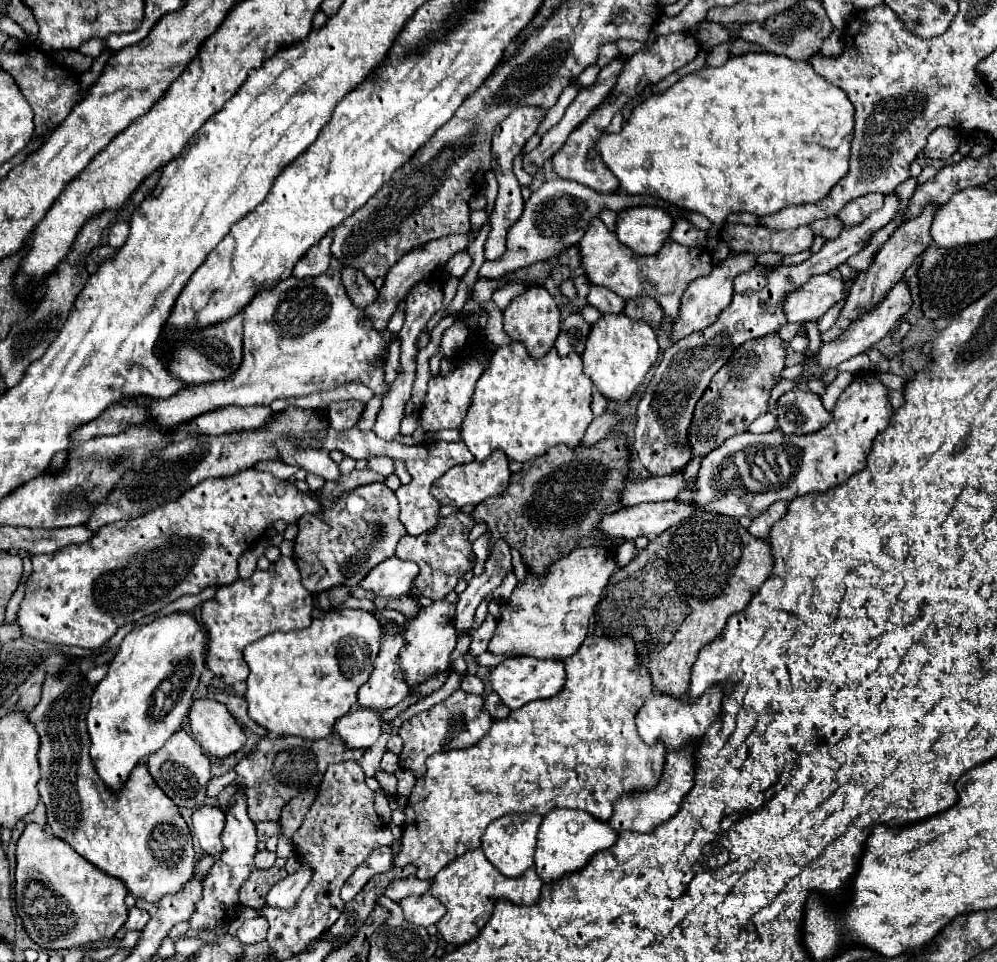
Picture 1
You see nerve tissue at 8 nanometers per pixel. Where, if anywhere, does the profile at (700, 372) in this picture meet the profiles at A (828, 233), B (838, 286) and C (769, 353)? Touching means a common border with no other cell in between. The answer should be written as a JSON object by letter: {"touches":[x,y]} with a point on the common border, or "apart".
{"A":{"touches":[837,237]},"B":{"touches":[796,289]},"C":{"touches":[708,386]}}

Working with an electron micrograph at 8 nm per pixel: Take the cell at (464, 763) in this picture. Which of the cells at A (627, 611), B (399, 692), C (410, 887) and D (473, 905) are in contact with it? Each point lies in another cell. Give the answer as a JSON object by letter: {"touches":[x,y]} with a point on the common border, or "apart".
{"A":{"touches":[637,654]},"B":"apart","C":{"touches":[421,879]},"D":{"touches":[454,859]}}

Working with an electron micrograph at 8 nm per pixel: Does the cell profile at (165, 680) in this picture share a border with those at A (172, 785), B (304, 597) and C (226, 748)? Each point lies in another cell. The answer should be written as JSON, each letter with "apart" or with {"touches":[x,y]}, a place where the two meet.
{"A":{"touches":[164,744]},"B":{"touches":[206,639]},"C":{"touches":[188,710]}}

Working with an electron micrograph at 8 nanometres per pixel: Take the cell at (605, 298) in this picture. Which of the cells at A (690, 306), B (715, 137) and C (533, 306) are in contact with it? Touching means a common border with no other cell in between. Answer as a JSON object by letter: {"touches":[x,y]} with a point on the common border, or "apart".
{"A":"apart","B":"apart","C":"apart"}

